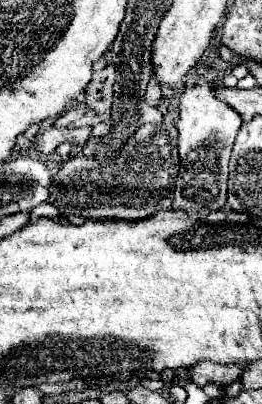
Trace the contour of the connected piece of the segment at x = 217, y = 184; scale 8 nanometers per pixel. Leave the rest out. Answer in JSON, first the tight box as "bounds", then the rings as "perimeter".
{"bounds":[173,84,243,218],"perimeter":[[[201,84],[201,86],[191,86],[183,92],[183,96],[179,98],[179,122],[177,122],[177,130],[179,130],[179,156],[181,156],[181,172],[175,184],[175,200],[173,200],[173,208],[181,208],[187,210],[189,214],[199,214],[201,218],[205,218],[209,212],[219,210],[225,206],[225,196],[227,196],[227,164],[229,164],[229,156],[231,156],[231,148],[233,142],[237,138],[237,132],[243,124],[241,116],[225,102],[219,102],[215,96],[217,86],[215,84]]]}

